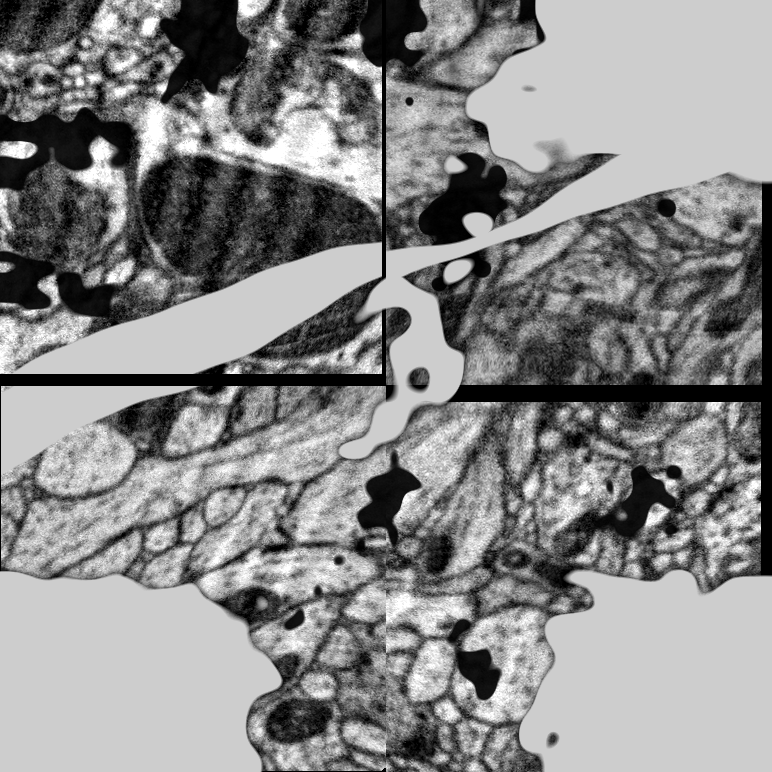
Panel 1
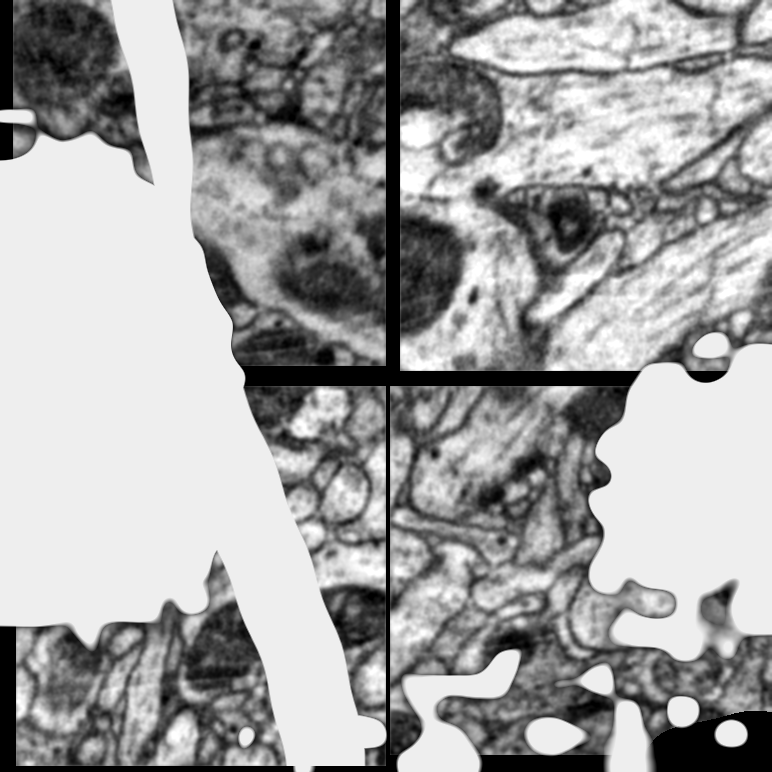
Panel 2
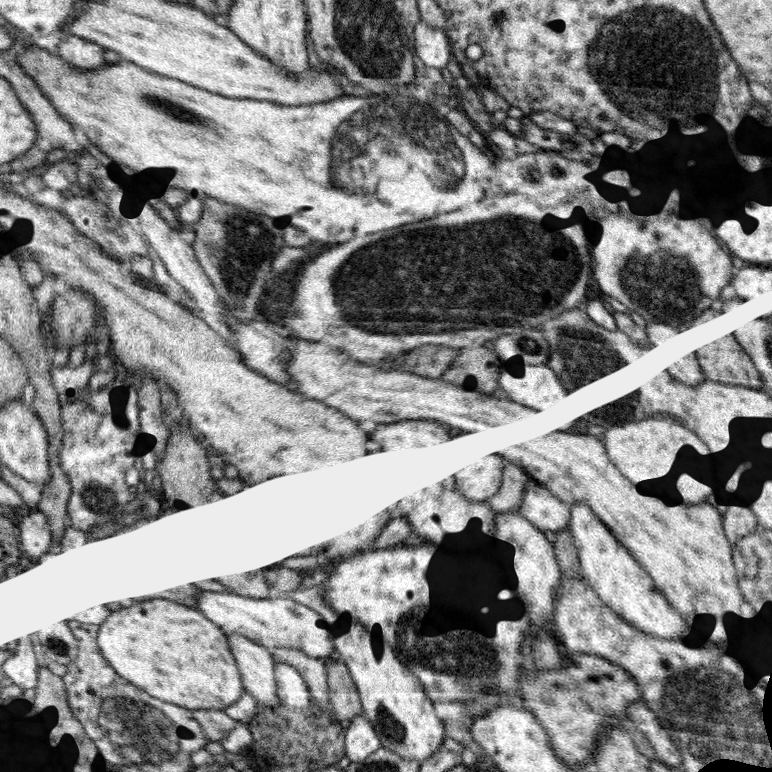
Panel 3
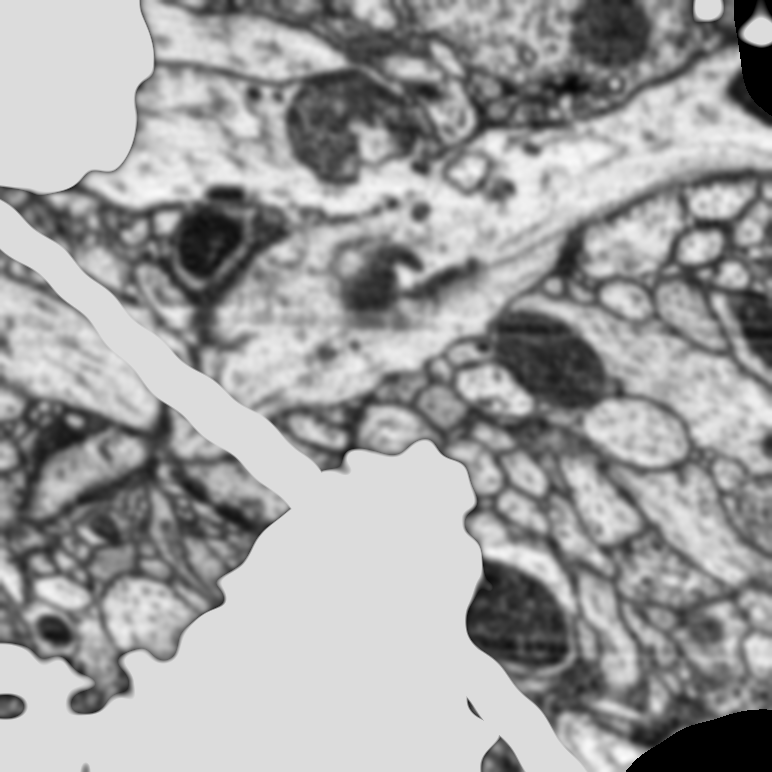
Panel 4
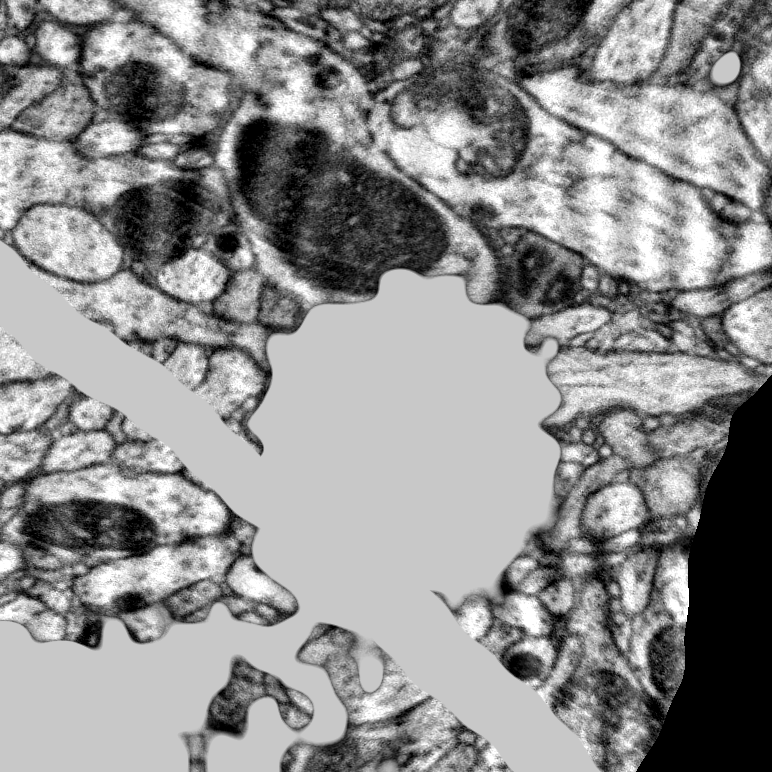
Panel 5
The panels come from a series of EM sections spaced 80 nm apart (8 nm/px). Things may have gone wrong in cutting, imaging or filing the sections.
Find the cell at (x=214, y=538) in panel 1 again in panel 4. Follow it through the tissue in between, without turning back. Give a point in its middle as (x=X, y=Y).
(x=393, y=437)

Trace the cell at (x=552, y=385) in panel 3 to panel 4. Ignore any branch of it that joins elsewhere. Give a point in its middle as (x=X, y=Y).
(x=492, y=387)

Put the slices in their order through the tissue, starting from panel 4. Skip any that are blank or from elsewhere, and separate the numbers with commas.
4, 2, 5, 3, 1

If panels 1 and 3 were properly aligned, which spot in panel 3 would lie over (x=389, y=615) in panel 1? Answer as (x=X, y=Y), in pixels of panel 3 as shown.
(x=292, y=630)

